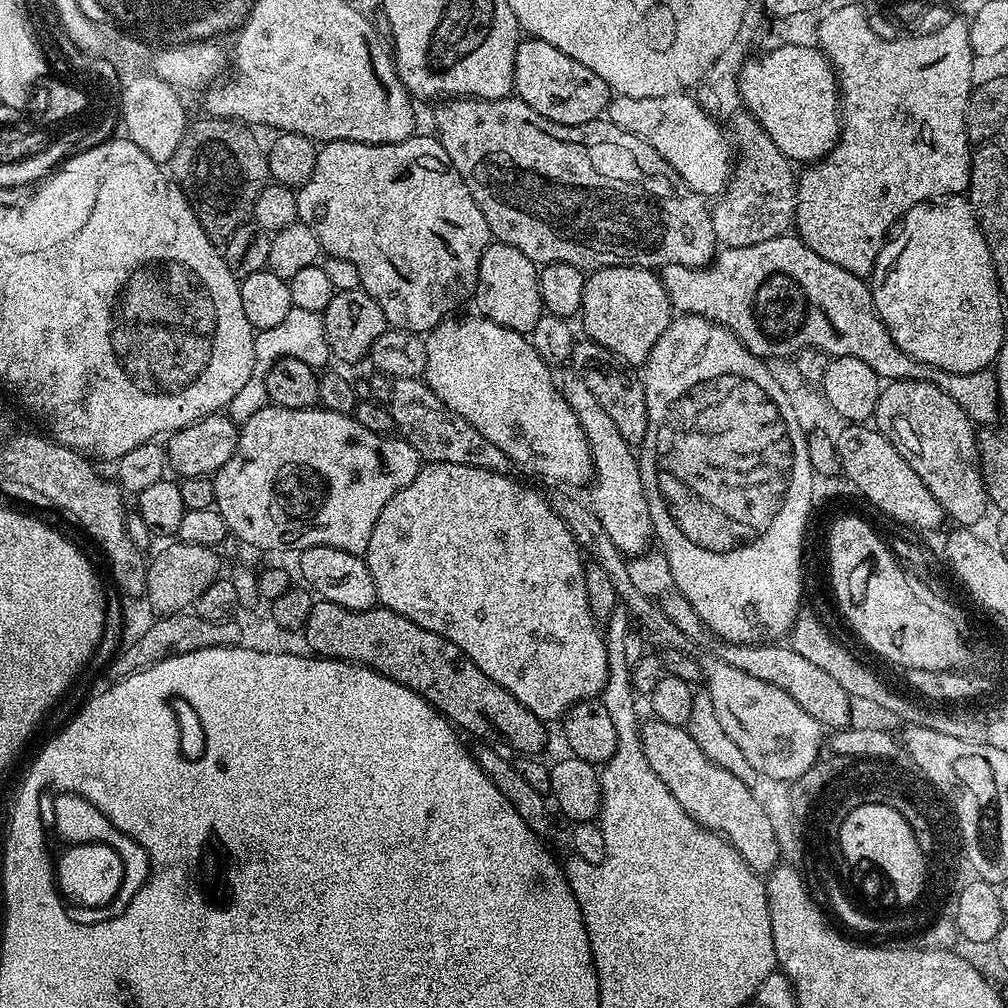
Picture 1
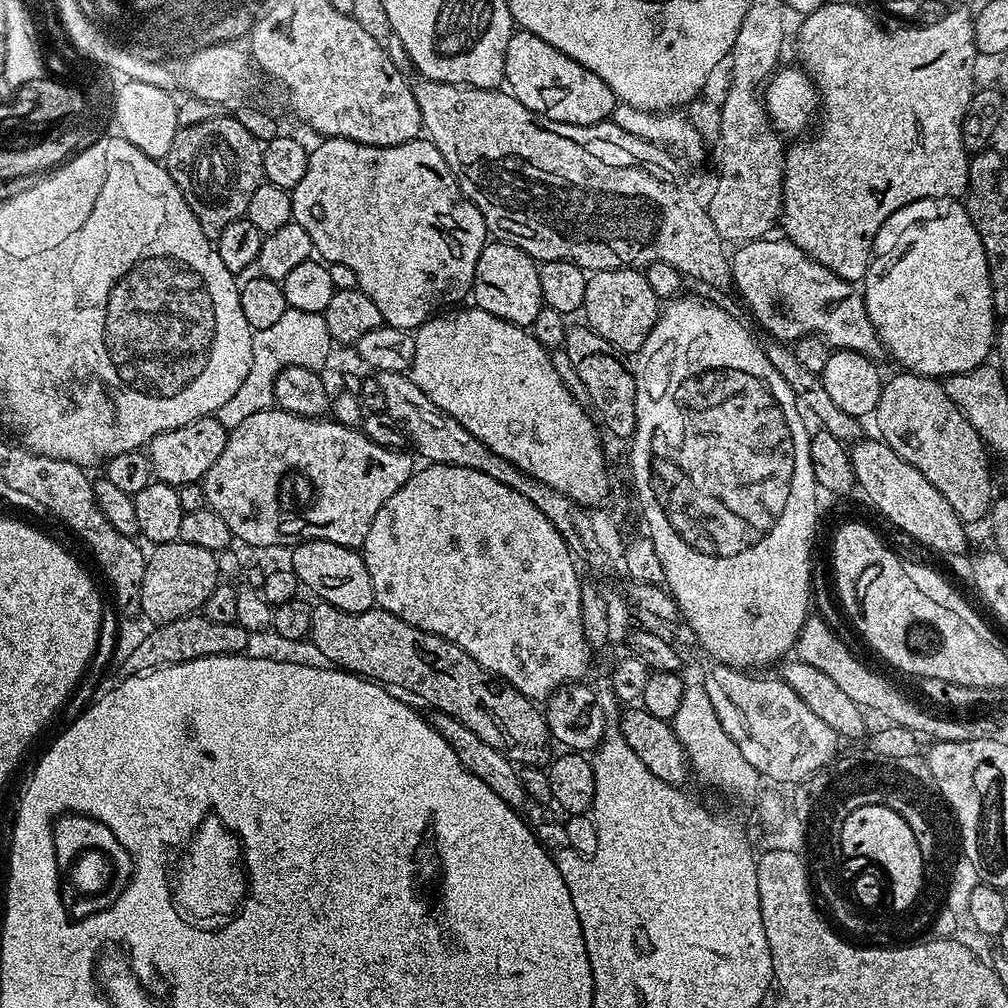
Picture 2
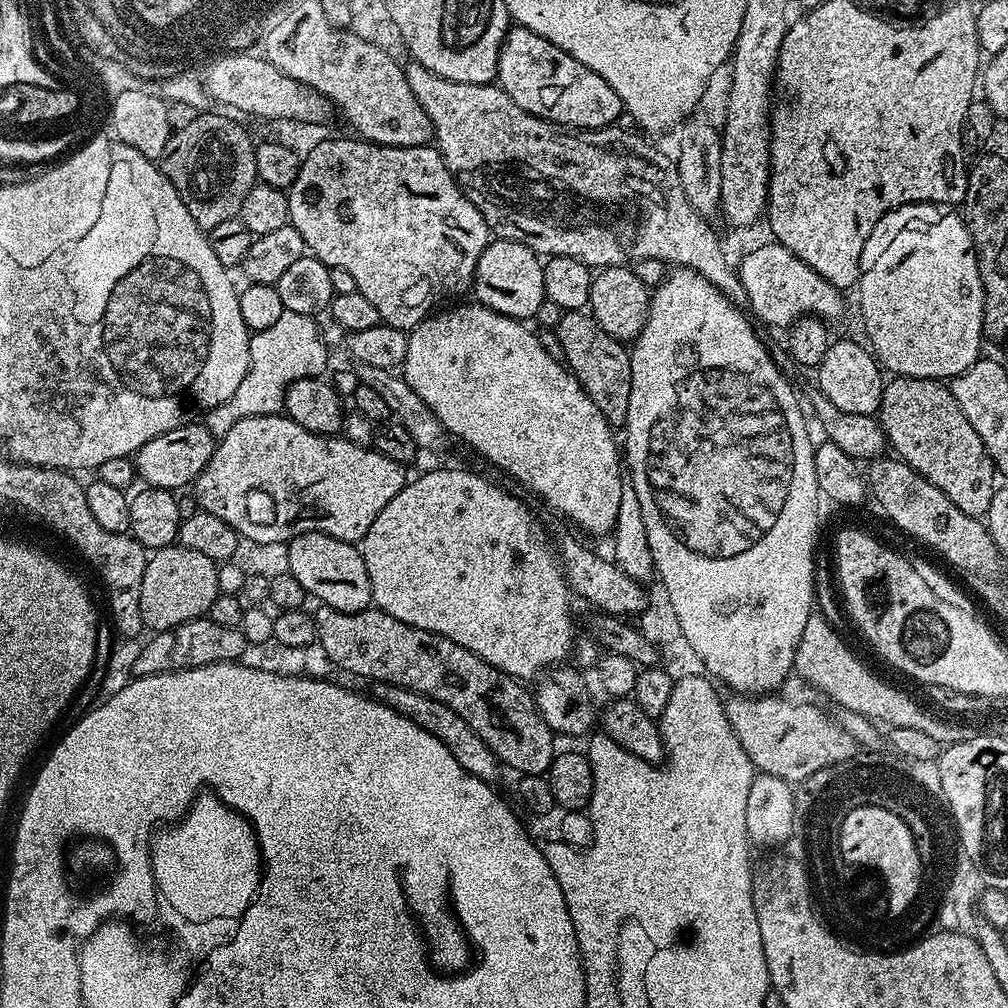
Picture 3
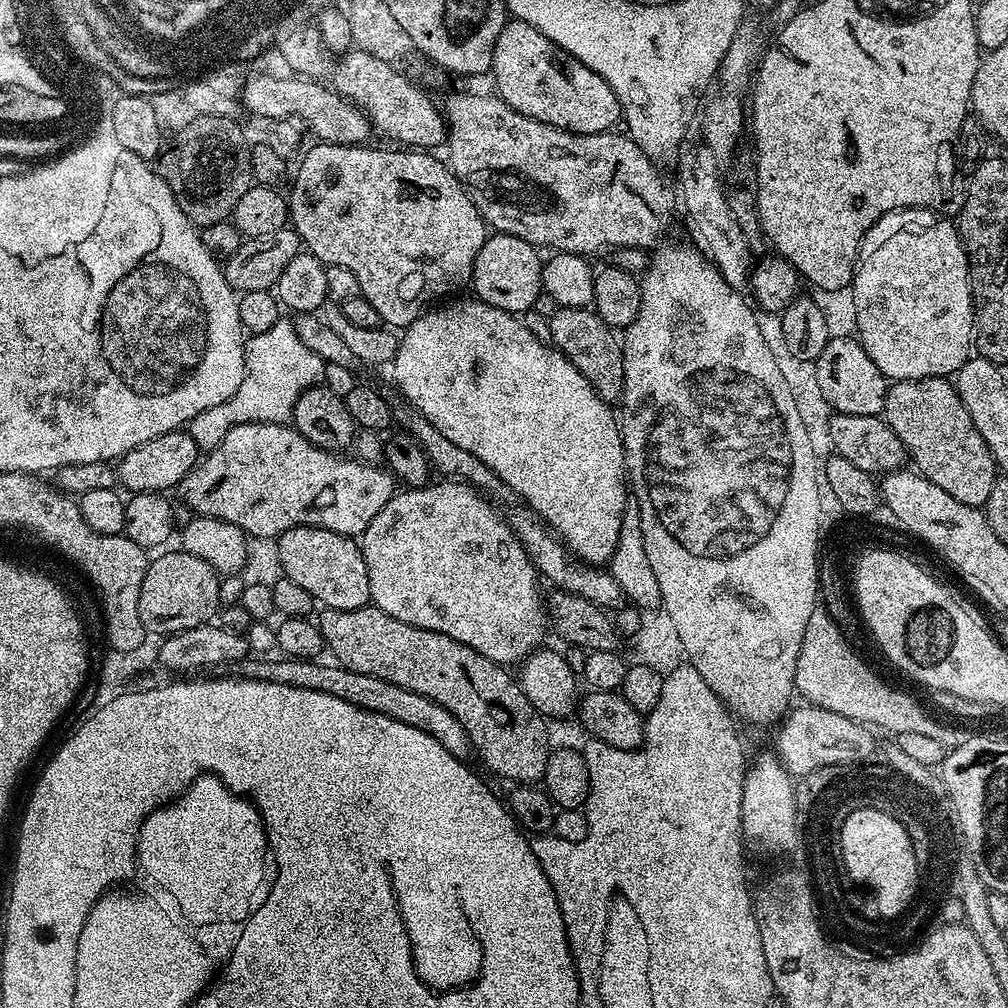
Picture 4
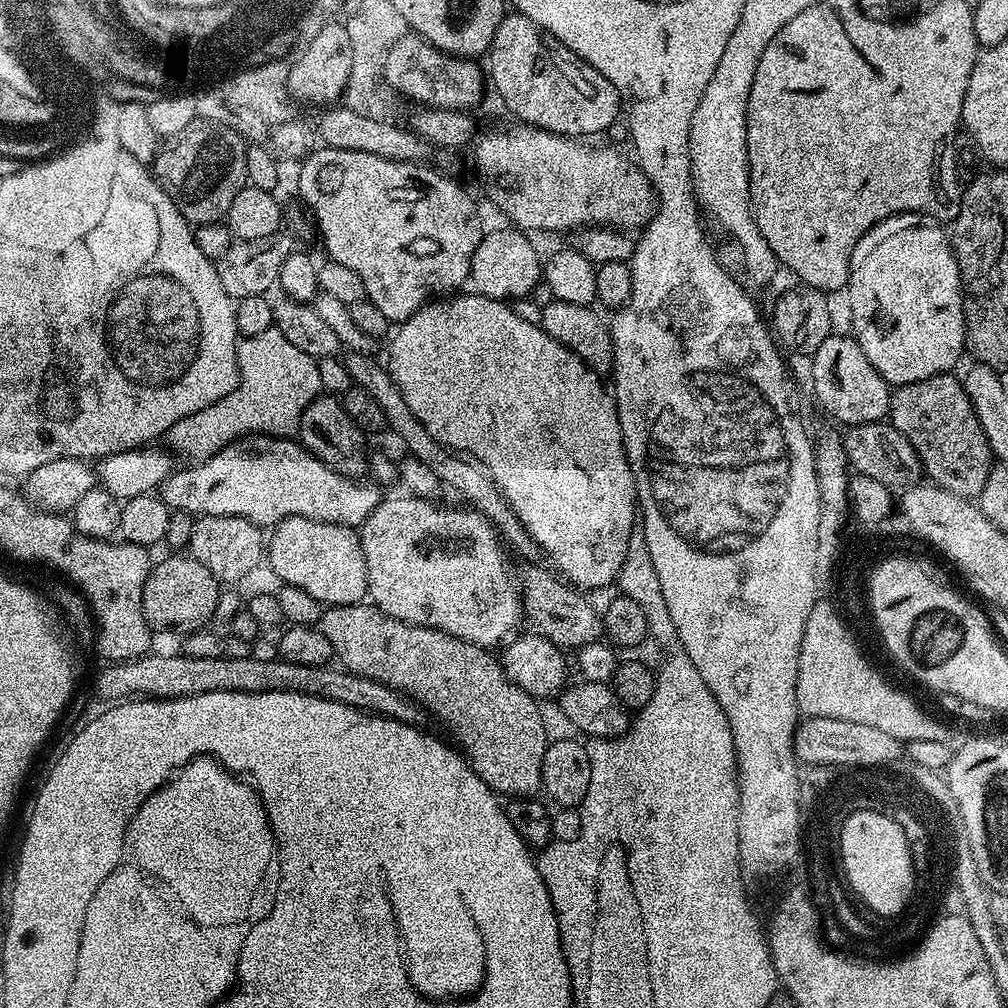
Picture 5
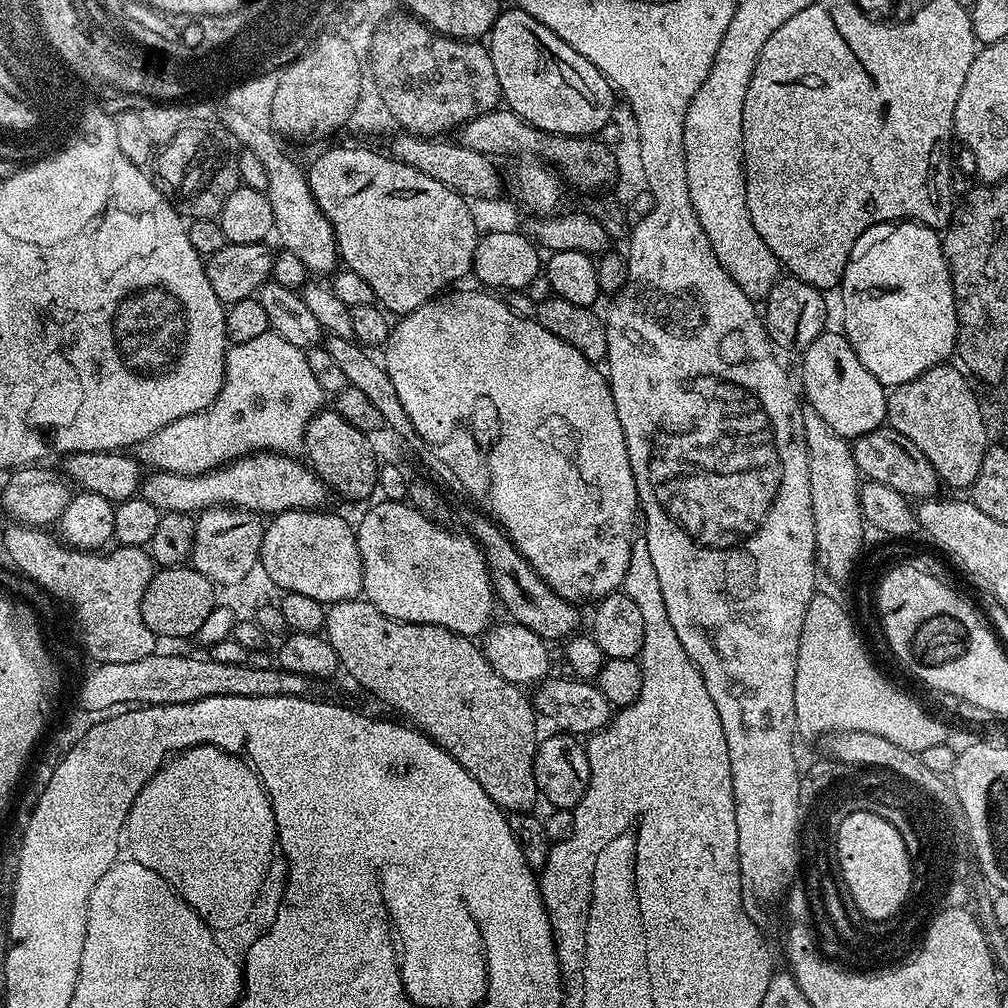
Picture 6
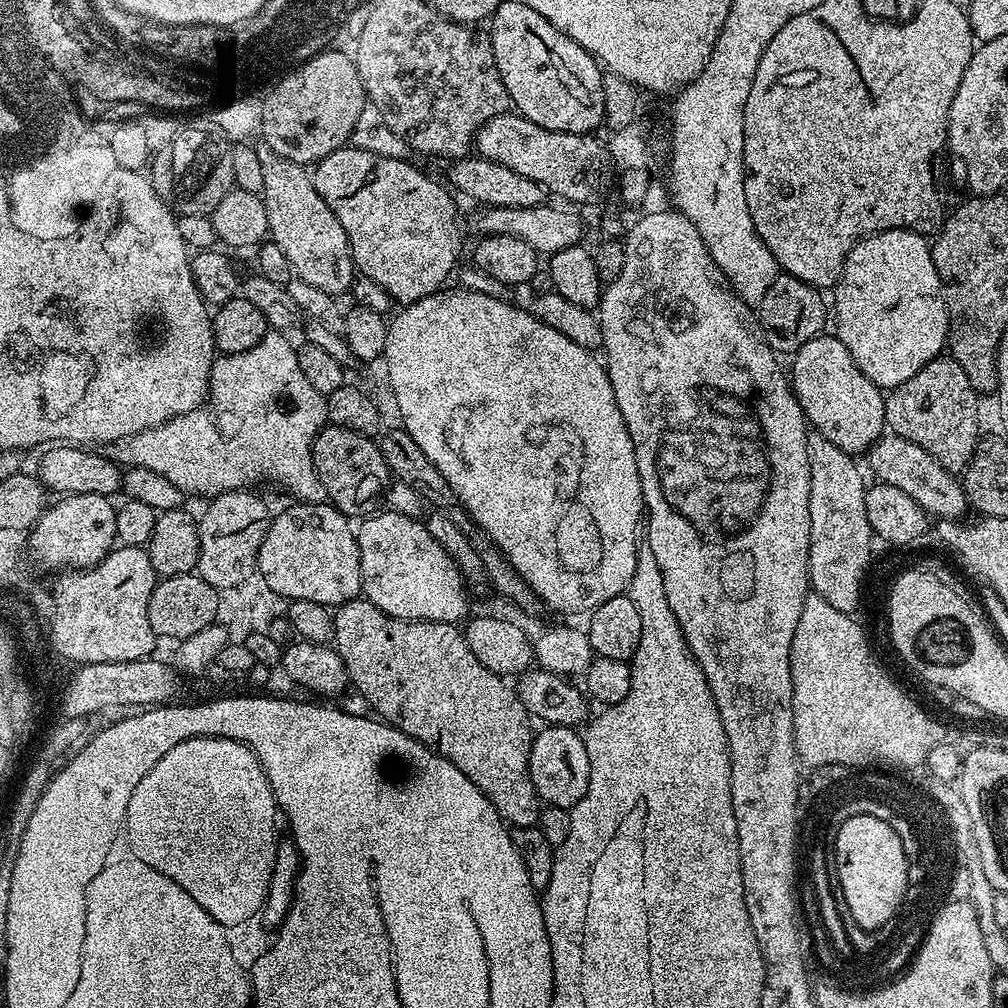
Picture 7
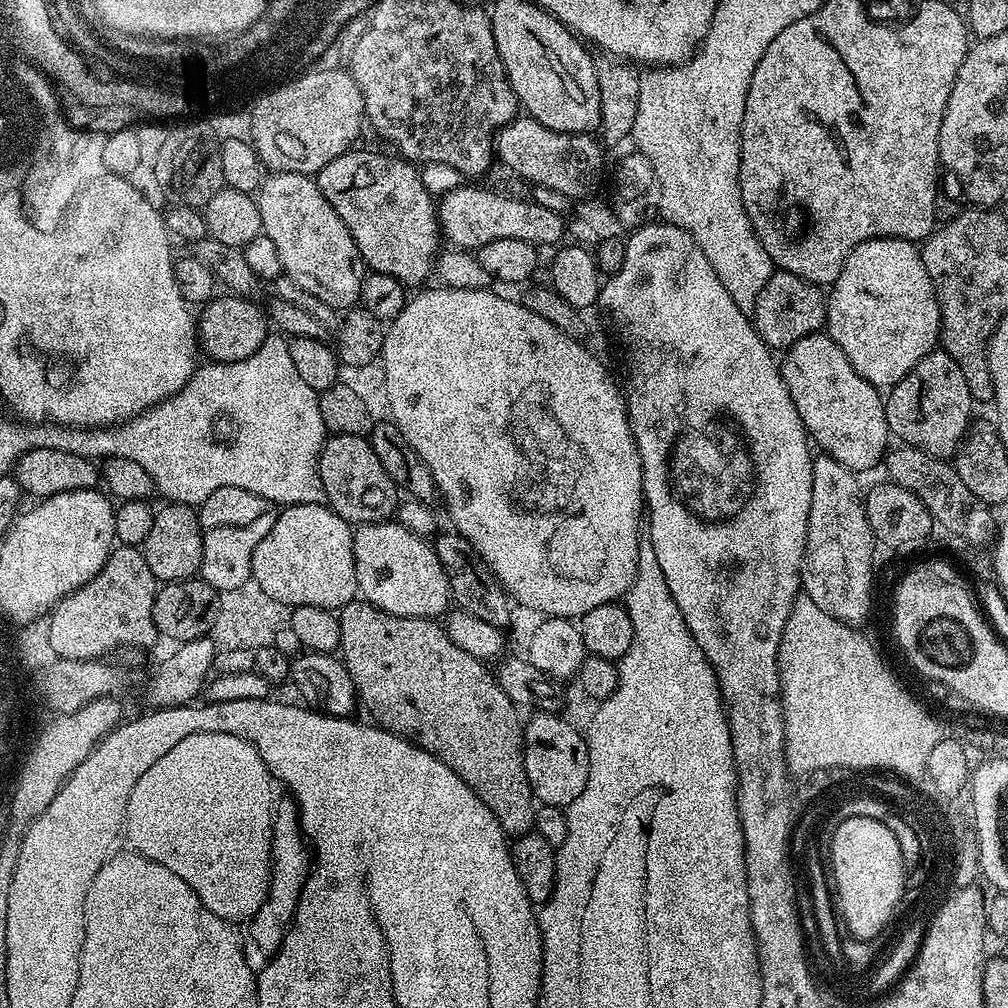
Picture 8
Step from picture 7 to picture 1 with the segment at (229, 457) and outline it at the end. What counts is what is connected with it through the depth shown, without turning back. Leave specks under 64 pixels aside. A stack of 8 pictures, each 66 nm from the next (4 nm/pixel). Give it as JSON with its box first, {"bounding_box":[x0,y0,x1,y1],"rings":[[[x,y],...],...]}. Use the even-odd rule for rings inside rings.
{"bounding_box":[226,307,330,422],"rings":[[[292,307],[290,314],[286,314],[286,318],[282,318],[282,322],[278,322],[278,326],[270,326],[270,330],[256,332],[255,338],[256,365],[254,370],[250,374],[250,379],[246,381],[246,386],[242,386],[242,390],[238,390],[238,394],[234,394],[234,398],[230,398],[226,409],[226,415],[237,422],[254,418],[254,414],[258,414],[258,410],[269,407],[270,401],[266,394],[264,379],[275,360],[281,360],[287,356],[298,358],[317,370],[323,369],[327,365],[324,363],[330,360],[324,318],[321,313],[314,310],[298,310]]]}

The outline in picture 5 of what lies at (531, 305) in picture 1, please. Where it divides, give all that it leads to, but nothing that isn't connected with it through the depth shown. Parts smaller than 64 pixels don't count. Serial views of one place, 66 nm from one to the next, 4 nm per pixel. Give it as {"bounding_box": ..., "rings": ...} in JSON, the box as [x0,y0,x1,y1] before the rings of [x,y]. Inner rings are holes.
{"bounding_box":[470,226,542,302],"rings":[[[512,226],[496,228],[493,232],[485,231],[478,242],[478,250],[474,250],[472,259],[472,271],[470,273],[470,284],[473,284],[475,291],[486,298],[494,298],[505,302],[521,300],[524,297],[531,297],[534,286],[542,280],[542,256],[536,253],[536,248],[531,244],[529,237],[523,231]]]}

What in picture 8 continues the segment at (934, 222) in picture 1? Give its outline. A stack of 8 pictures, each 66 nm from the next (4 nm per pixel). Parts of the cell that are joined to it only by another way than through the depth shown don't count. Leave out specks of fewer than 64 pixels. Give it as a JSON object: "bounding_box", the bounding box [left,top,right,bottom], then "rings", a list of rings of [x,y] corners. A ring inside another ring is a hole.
{"bounding_box":[826,236,940,390],"rings":[[[879,236],[854,246],[830,288],[826,296],[826,334],[840,347],[842,354],[846,354],[850,366],[854,366],[854,370],[877,390],[890,390],[902,382],[902,378],[906,378],[906,374],[910,374],[910,370],[914,370],[914,366],[937,347],[940,307],[932,279],[926,274],[926,266],[920,257],[920,249],[913,241]],[[880,292],[896,292],[896,304]]]}

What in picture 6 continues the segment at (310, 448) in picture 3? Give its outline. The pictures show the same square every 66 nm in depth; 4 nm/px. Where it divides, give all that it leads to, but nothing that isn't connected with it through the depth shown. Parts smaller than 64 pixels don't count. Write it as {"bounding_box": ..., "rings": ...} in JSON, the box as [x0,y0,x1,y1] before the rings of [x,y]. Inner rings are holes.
{"bounding_box":[138,452,330,514],"rings":[[[254,452],[197,476],[156,470],[148,474],[152,476],[143,477],[138,496],[150,502],[150,506],[154,506],[161,514],[199,514],[205,508],[221,506],[244,508],[257,514],[275,514],[299,508],[319,509],[323,505],[320,503],[330,496],[329,489],[307,463],[299,464],[298,461],[296,456],[282,456],[278,452]]]}

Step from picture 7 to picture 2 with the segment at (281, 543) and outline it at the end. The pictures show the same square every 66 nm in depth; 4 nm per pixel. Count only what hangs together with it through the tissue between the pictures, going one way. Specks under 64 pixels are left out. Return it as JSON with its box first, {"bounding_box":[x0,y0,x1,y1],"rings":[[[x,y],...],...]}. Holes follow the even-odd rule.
{"bounding_box":[292,540,375,612],"rings":[[[304,540],[292,548],[292,573],[305,589],[309,588],[325,604],[333,604],[347,612],[365,612],[375,605],[374,586],[370,586],[370,574],[366,570],[363,555],[355,548],[338,546],[325,540]]]}

